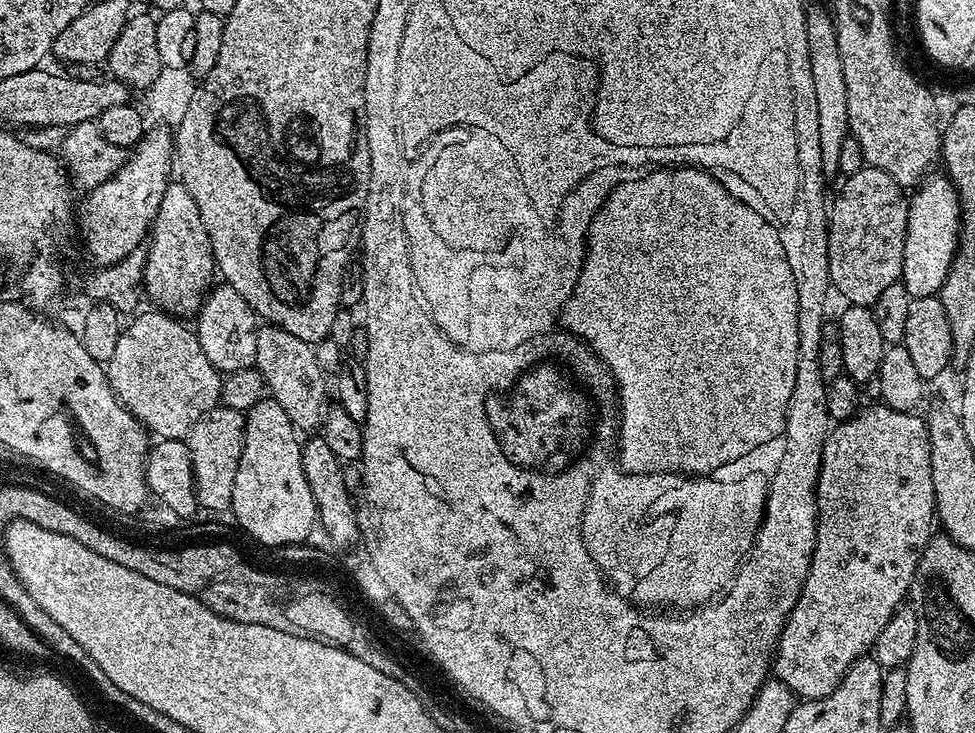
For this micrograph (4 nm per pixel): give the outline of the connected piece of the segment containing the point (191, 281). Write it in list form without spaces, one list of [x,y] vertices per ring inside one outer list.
[[[170,182],[162,194],[156,221],[152,223],[150,239],[146,244],[147,256],[142,283],[143,295],[153,300],[161,312],[177,318],[188,318],[199,313],[206,293],[213,287],[216,259],[210,246],[210,234],[198,214],[198,206],[190,190],[179,182]]]

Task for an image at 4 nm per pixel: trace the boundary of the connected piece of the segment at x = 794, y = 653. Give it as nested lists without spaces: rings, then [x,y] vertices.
[[[875,402],[867,408],[861,407],[855,416],[849,420],[841,420],[829,431],[824,440],[820,477],[816,483],[816,541],[812,555],[812,568],[802,586],[802,594],[789,614],[786,626],[780,635],[780,642],[774,653],[774,676],[791,690],[793,696],[801,701],[821,700],[826,694],[835,690],[842,677],[848,672],[848,667],[860,656],[869,655],[876,644],[878,634],[890,622],[896,609],[905,603],[912,590],[914,570],[918,566],[918,558],[922,558],[922,550],[934,535],[936,514],[936,495],[934,494],[934,478],[930,478],[930,438],[924,425],[924,416],[916,412],[894,410],[882,402]]]

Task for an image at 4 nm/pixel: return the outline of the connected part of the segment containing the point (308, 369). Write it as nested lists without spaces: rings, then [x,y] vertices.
[[[270,323],[257,327],[256,341],[258,350],[254,366],[262,374],[267,395],[276,400],[282,410],[286,410],[293,426],[298,430],[319,429],[329,403],[327,400],[330,400],[330,388],[329,385],[328,388],[324,385],[326,373],[322,366],[318,366],[315,347],[302,342],[302,338],[294,338],[294,334],[286,334],[286,330]]]

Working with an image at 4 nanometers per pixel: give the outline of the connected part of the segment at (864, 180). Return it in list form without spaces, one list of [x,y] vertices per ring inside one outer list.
[[[860,168],[843,183],[840,193],[831,197],[828,214],[830,284],[845,295],[849,305],[871,306],[886,286],[904,275],[909,197],[890,174],[877,168]]]

